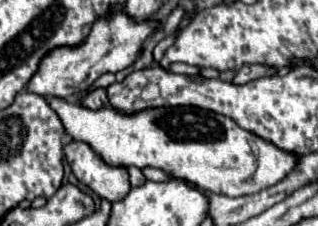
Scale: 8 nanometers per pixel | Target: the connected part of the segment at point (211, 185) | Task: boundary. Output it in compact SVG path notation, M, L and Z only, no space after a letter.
M52 98L50 106L60 116L66 128L66 134L70 134L74 140L82 140L90 144L106 164L124 166L124 168L128 166L160 168L170 176L188 180L198 188L210 190L214 194L246 196L246 194L260 192L262 188L270 188L282 182L298 166L298 160L300 160L300 154L282 152L282 148L240 128L232 118L216 112L200 110L200 108L150 108L150 110L142 110L138 114L126 116L114 108L90 110L86 106L80 106L76 102L68 102L62 98Z

